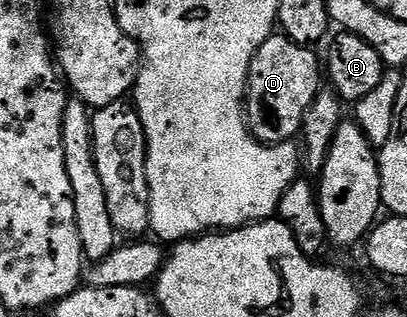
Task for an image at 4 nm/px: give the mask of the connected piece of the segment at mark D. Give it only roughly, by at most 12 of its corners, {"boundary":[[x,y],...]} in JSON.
{"boundary":[[274,33],[255,52],[245,112],[258,142],[296,139],[323,62]]}

